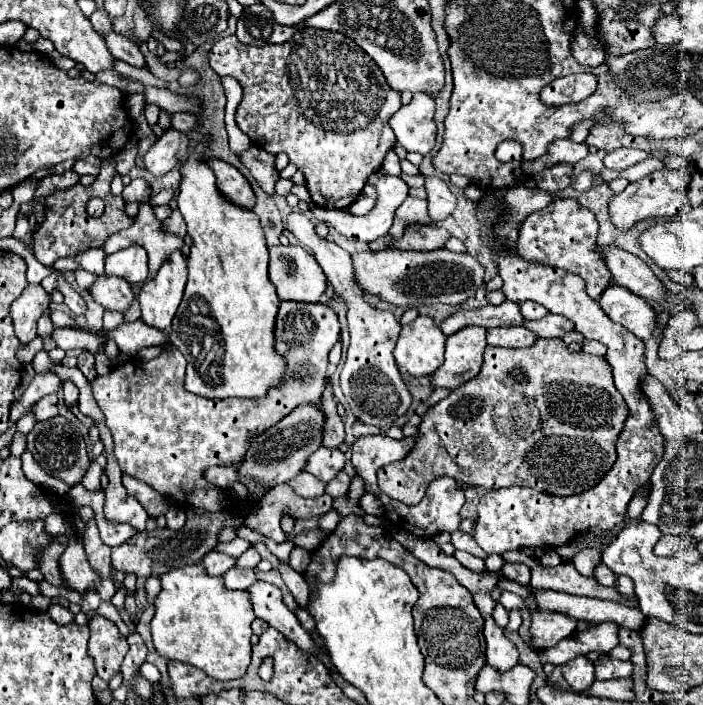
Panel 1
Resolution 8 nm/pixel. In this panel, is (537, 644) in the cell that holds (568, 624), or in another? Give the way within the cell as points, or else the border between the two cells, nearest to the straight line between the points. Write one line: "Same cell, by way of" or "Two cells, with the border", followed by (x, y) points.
Same cell, by way of (549, 642)

